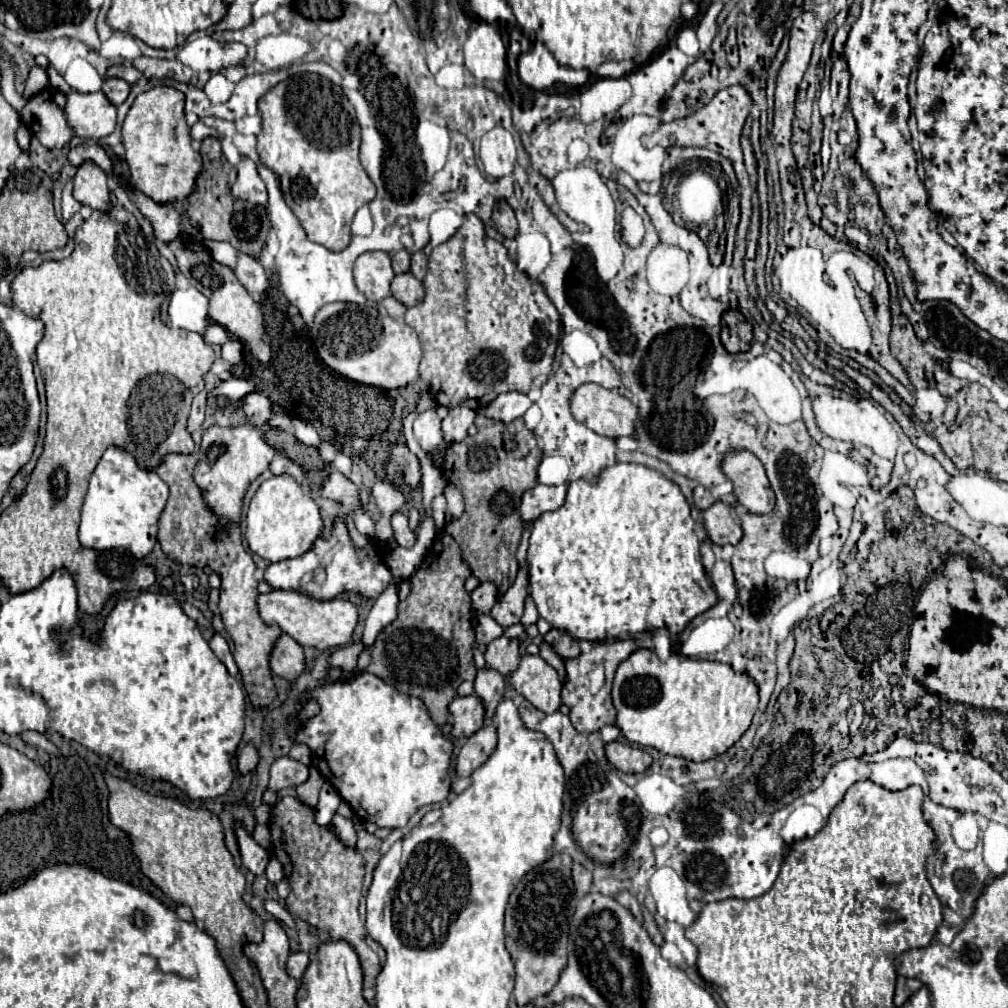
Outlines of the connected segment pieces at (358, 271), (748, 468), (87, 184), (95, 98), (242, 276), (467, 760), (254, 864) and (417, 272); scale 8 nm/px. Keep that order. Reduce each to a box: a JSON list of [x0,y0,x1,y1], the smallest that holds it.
[[354,253,394,301],[722,453,774,513],[74,161,110,211],[66,91,116,141],[234,253,268,297],[456,725,496,777],[234,819,268,875],[410,251,428,279]]

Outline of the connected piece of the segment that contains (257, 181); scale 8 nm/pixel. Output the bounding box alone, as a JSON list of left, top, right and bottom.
[232,157,266,205]

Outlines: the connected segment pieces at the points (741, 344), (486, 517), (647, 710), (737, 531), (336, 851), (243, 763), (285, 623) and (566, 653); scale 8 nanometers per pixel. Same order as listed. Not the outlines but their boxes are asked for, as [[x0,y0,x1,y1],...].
[[722,311,752,353],[442,415,542,599],[612,649,758,763],[704,501,744,545],[270,797,386,987],[238,743,258,773],[258,589,358,651],[544,629,580,659]]

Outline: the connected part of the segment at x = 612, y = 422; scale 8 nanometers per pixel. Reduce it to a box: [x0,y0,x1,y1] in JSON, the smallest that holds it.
[572,383,640,439]

